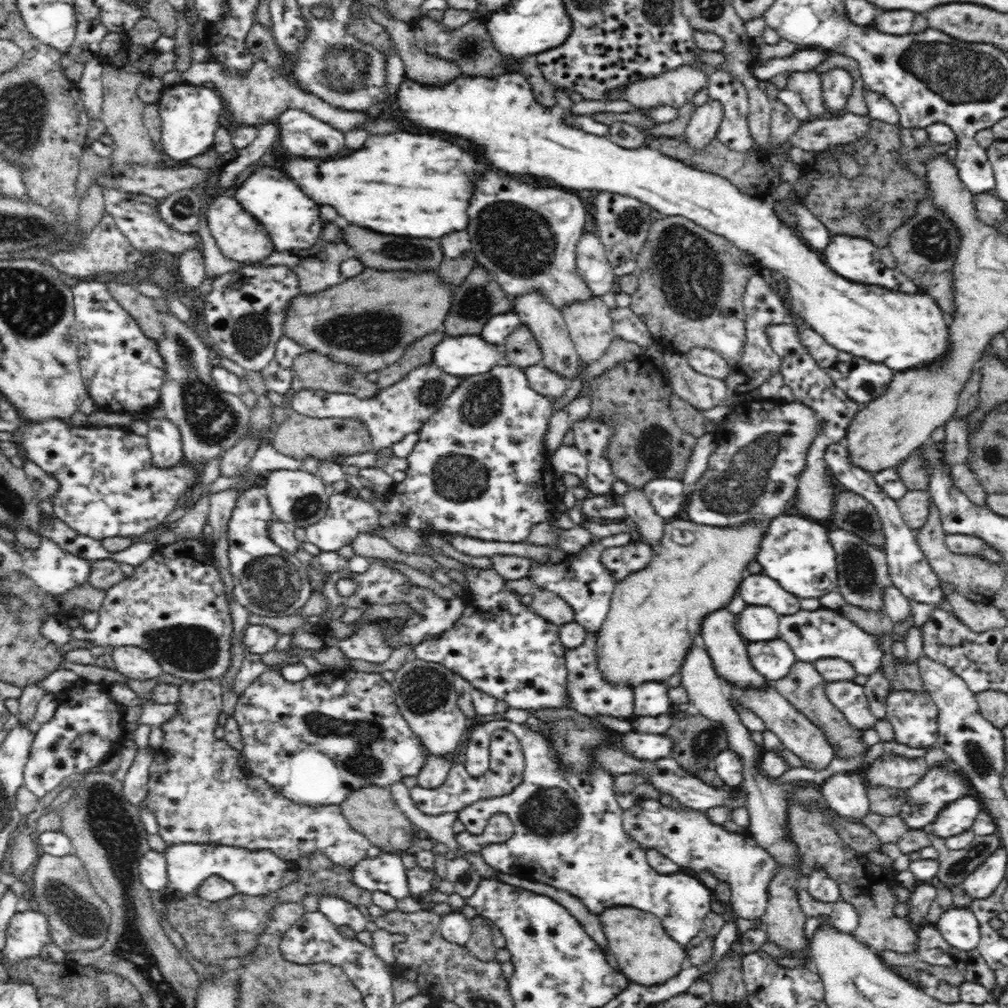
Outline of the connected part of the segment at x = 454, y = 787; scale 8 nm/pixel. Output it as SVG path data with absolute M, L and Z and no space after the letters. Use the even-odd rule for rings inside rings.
M500 729L492 733L490 745L490 768L479 778L468 775L466 766L454 764L451 766L447 780L440 787L426 788L414 786L410 788L410 796L415 805L424 814L444 814L444 812L459 812L460 809L467 808L468 805L482 801L483 798L494 798L510 794L516 786L523 782L523 772L525 769L524 755L518 739L510 731Z

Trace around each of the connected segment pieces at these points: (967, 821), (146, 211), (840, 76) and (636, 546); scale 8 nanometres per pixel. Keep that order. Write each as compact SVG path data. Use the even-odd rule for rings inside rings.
M975 797L958 798L944 807L944 810L940 810L936 820L932 822L932 830L945 839L971 830L978 812L982 810L985 810L984 806Z
M103 188L103 198L105 201L105 213L112 215L118 226L118 230L132 244L132 247L141 252L148 252L152 256L156 254L173 254L180 256L185 250L192 248L200 249L199 238L196 234L183 234L175 230L170 224L160 216L159 205L161 200L152 199L144 194L123 192L116 188Z
M835 67L820 75L822 102L826 104L826 116L836 116L840 110L844 112L854 84L852 74L844 68Z
M631 540L628 544L619 547L612 547L602 552L600 561L602 565L608 567L612 578L618 582L634 571L642 570L654 556L652 545L646 541Z

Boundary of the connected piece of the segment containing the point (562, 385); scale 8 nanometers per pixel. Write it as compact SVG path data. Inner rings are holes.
M542 364L529 366L523 371L527 375L532 390L548 398L561 397L571 384L569 378L556 374Z

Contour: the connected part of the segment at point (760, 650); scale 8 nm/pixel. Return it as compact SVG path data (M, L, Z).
M780 639L747 643L747 657L767 682L780 681L788 676L797 662L789 644Z

